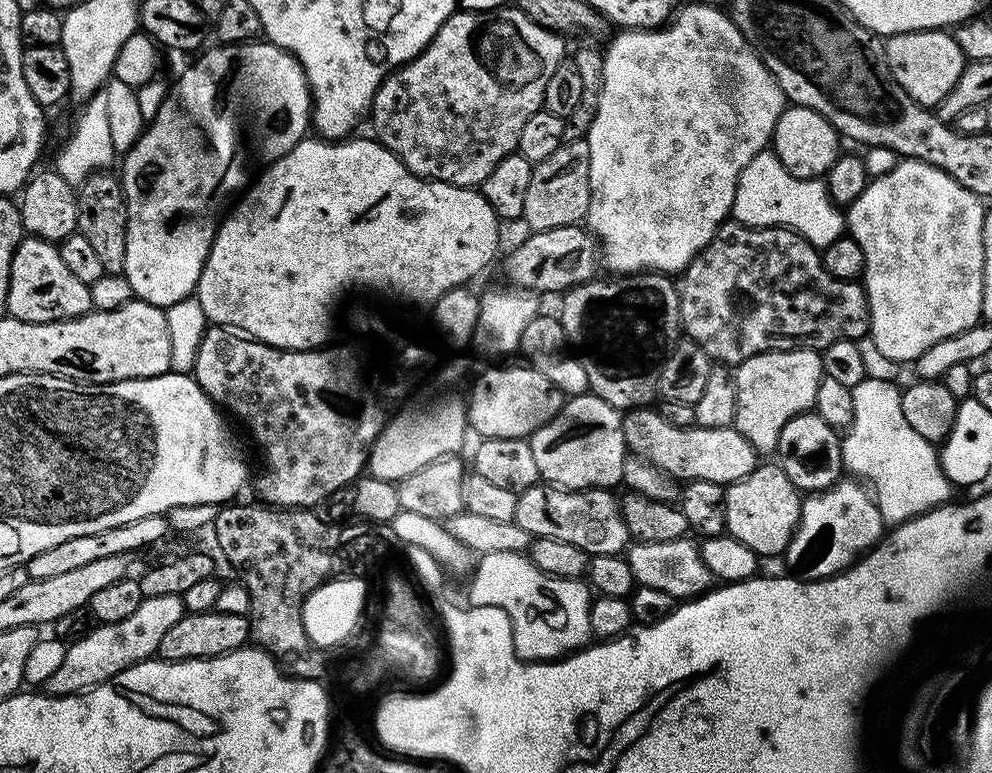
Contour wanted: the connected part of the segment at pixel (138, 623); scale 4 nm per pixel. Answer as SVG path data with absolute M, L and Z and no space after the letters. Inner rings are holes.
M162 594L162 598L146 596L142 606L130 614L130 618L122 618L122 622L109 624L97 623L79 639L71 641L66 650L66 662L58 666L57 672L42 686L46 696L78 696L88 692L94 686L113 680L122 670L140 664L144 660L153 659L158 650L158 642L178 618L184 616L184 602L174 594Z

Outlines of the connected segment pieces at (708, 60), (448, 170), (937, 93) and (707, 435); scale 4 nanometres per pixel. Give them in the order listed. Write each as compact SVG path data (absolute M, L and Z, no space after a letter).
M688 4L675 13L667 26L643 30L620 30L604 52L604 85L594 122L587 134L590 150L590 206L586 217L588 232L598 241L598 256L612 274L680 274L690 261L714 238L720 225L729 219L740 171L759 152L769 147L774 126L786 107L786 97L755 48L745 40L727 11L719 12L708 4Z
M505 6L497 12L465 12L463 10L453 13L447 23L440 28L439 34L431 40L420 55L415 56L408 64L402 64L396 71L385 78L376 96L372 99L370 109L370 121L375 139L380 141L384 148L388 148L403 164L406 170L410 170L421 180L437 180L453 184L459 188L476 188L483 185L486 178L490 178L490 170L502 162L502 158L513 155L518 146L518 138L522 134L522 126L530 118L530 114L541 111L544 107L544 95L546 94L546 82L550 82L554 70L565 59L565 37L558 32L551 32L526 18L515 6Z
M925 30L923 32L896 32L884 40L884 57L892 77L918 102L929 110L954 90L954 82L962 78L966 63L964 51L958 46L955 35L948 30Z
M635 407L623 413L624 443L635 455L651 460L654 466L662 469L673 481L701 480L727 486L735 480L746 478L746 474L756 469L757 461L752 460L753 446L742 438L735 426L683 428L680 424L663 420L654 408Z

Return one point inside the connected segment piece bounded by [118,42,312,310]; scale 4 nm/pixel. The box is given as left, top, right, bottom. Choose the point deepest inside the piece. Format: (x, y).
(240, 102)

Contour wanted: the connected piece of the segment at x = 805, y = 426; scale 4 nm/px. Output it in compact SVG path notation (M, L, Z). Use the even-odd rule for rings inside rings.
M813 410L790 417L782 426L776 443L775 455L780 468L790 478L790 482L801 493L811 494L831 488L842 476L840 458L841 437L837 429L831 428L820 413Z

